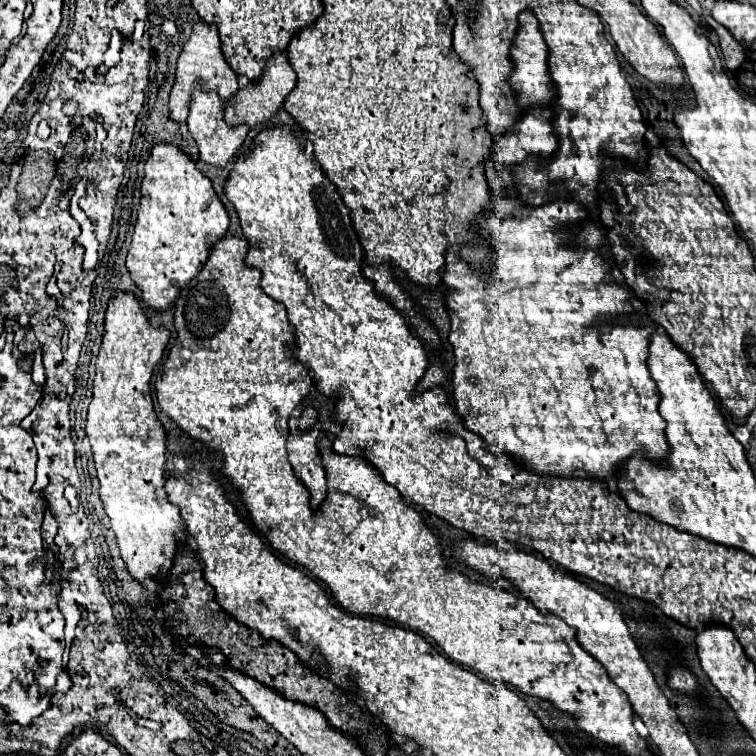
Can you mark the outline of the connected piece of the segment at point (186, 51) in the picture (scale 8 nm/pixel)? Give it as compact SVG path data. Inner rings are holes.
M195 21L193 23L193 31L187 39L187 43L183 45L179 59L177 59L177 71L175 71L175 85L171 89L171 97L169 97L169 107L171 107L171 119L185 123L187 121L187 111L189 111L189 101L191 101L191 89L195 87L195 83L203 79L203 85L207 89L215 89L219 93L219 97L223 101L231 99L231 95L239 89L237 85L237 75L235 71L229 67L229 63L225 61L223 53L221 53L221 41L219 41L219 33L217 27L205 21Z

